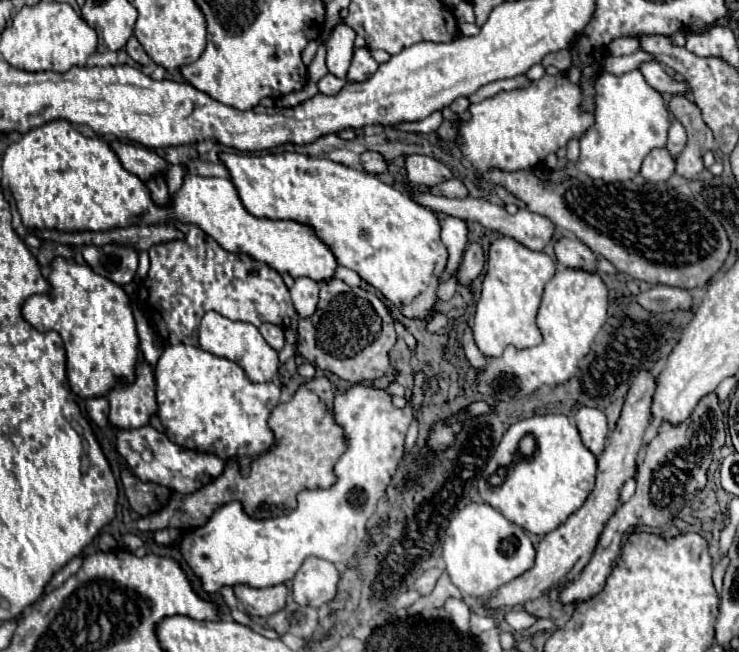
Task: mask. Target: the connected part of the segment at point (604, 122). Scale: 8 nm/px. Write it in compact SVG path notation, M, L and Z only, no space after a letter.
M639 70L621 76L599 74L595 82L595 126L581 138L577 172L605 182L631 180L639 172L643 158L653 148L665 146L669 122L665 100L645 82Z

